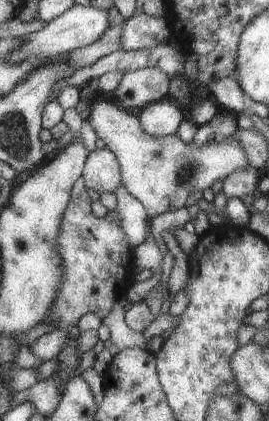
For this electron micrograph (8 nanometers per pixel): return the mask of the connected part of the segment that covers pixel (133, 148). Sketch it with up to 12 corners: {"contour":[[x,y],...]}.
{"contour":[[92,95],[89,121],[149,220],[248,169],[244,146],[152,136]]}

